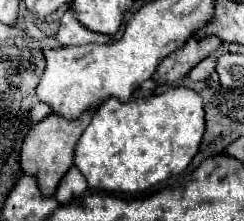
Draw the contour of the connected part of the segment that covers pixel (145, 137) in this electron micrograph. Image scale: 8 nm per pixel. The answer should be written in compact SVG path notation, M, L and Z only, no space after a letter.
M179 86L163 94L153 94L131 102L119 102L117 98L109 98L99 106L91 124L85 128L75 150L75 166L87 178L91 188L113 190L113 192L139 192L139 190L147 190L157 182L163 182L171 176L185 172L185 168L199 152L203 134L205 134L203 100L191 88Z

